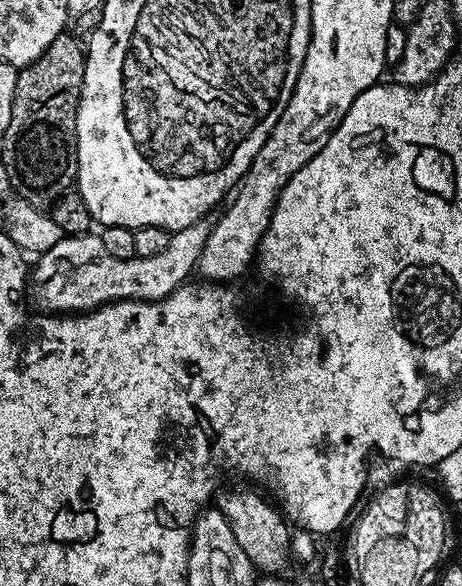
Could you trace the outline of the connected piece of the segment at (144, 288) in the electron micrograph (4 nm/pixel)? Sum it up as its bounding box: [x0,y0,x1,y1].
[29,219,212,315]

